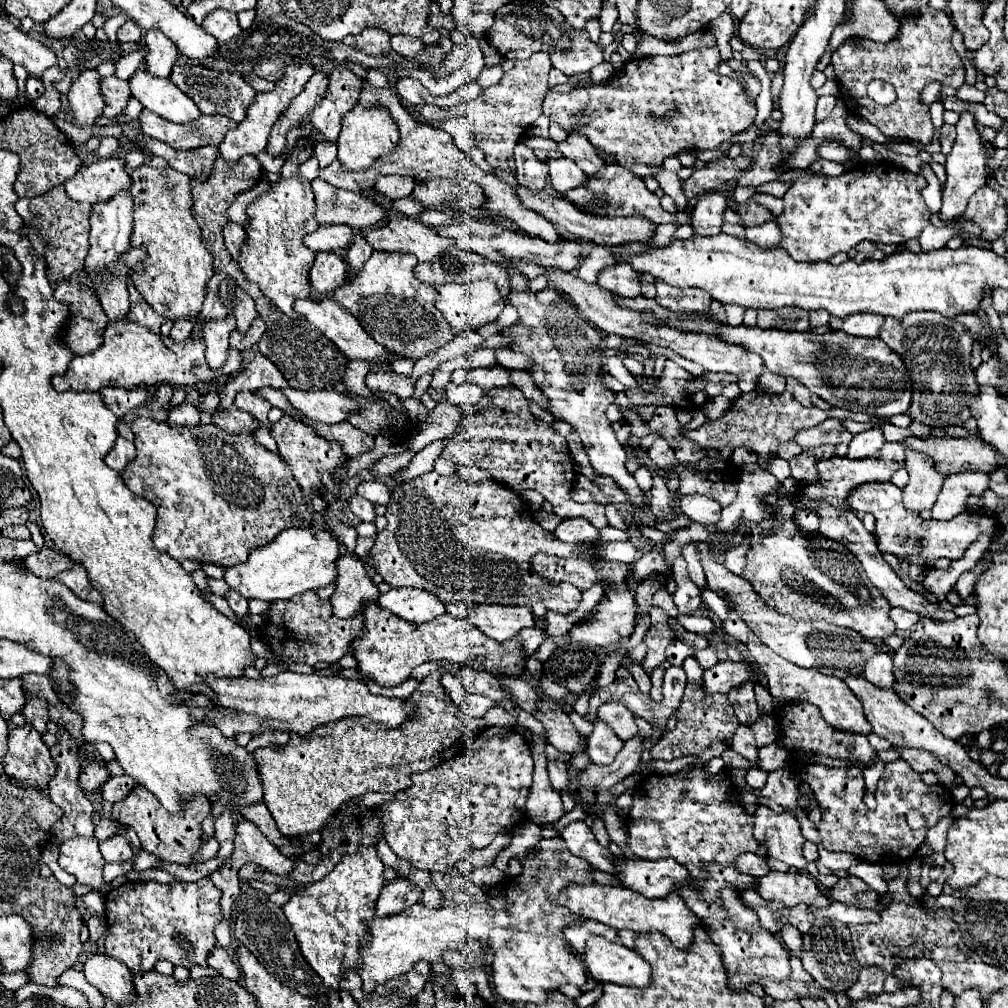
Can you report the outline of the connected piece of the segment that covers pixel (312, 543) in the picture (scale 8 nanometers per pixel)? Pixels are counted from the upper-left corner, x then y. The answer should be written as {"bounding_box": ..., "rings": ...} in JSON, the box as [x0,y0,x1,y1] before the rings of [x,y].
{"bounding_box":[224,528,340,600],"rings":[[[286,528],[272,542],[254,548],[244,564],[228,568],[224,580],[232,590],[248,600],[290,600],[306,590],[318,590],[334,582],[334,562],[340,556],[338,548],[340,542],[326,528]]]}

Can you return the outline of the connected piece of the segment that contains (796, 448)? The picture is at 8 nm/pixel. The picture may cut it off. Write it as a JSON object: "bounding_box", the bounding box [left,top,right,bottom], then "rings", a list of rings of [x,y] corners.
{"bounding_box":[778,441,802,461],"rings":[[[788,441],[780,444],[778,449],[778,456],[784,460],[790,461],[789,459],[792,459],[794,456],[800,454],[801,452],[802,449],[800,445],[794,441]]]}

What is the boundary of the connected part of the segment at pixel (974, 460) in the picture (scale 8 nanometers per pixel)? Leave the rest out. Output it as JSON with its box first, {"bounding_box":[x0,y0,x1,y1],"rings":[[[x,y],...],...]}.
{"bounding_box":[904,438,998,474],"rings":[[[904,438],[906,448],[922,452],[934,458],[934,468],[940,474],[952,474],[962,470],[992,472],[998,468],[996,450],[984,440],[974,438]]]}

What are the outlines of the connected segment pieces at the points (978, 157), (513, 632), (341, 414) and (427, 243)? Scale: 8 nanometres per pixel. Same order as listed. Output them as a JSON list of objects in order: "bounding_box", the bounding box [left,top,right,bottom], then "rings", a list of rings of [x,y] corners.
[{"bounding_box":[940,112,988,222],"rings":[[[964,112],[960,116],[960,122],[956,124],[956,142],[952,146],[952,152],[948,154],[946,160],[946,172],[948,180],[944,184],[944,198],[942,198],[942,210],[940,210],[940,220],[942,222],[954,222],[958,216],[964,214],[968,198],[986,184],[988,174],[986,174],[986,156],[984,156],[984,142],[980,140],[980,132],[976,128],[974,116],[970,112]]]},{"bounding_box":[468,604,536,642],"rings":[[[470,604],[468,620],[476,624],[486,636],[506,642],[518,636],[522,628],[536,626],[536,618],[528,606],[500,606],[500,604]]]},{"bounding_box":[282,388,360,424],"rings":[[[284,388],[282,392],[294,408],[298,408],[308,418],[324,422],[324,424],[346,422],[348,414],[360,410],[358,400],[336,390],[304,392],[304,390],[294,390],[294,388]]]},{"bounding_box":[366,214,454,262],"rings":[[[394,214],[382,226],[366,230],[366,240],[374,250],[414,254],[418,262],[430,262],[434,256],[454,246],[452,239],[444,238],[420,220],[402,214]]]}]

